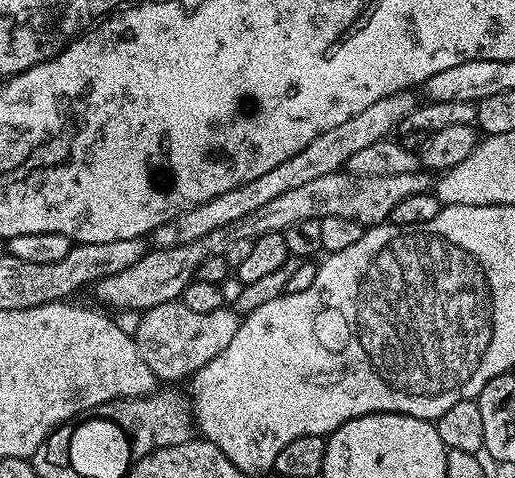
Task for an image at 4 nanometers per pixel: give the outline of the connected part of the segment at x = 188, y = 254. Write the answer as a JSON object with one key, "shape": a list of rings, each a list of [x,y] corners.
{"shape":[[[346,169],[335,170],[332,174],[317,176],[317,180],[312,180],[309,184],[301,184],[301,188],[293,188],[293,192],[273,196],[269,204],[249,212],[249,216],[241,216],[241,220],[233,220],[233,224],[225,224],[225,228],[213,228],[213,232],[197,240],[180,246],[150,249],[144,253],[141,260],[137,260],[137,264],[125,268],[125,272],[117,272],[117,276],[105,276],[101,282],[94,283],[93,290],[104,302],[102,303],[104,307],[112,306],[115,310],[142,312],[157,304],[182,299],[183,289],[189,283],[196,281],[204,263],[211,257],[226,255],[229,246],[236,240],[254,242],[256,238],[269,232],[282,232],[297,220],[320,219],[325,216],[342,216],[344,220],[353,220],[364,228],[378,226],[390,219],[393,208],[397,208],[401,200],[409,196],[426,194],[432,186],[432,175],[427,172],[377,176],[353,174]]]}

